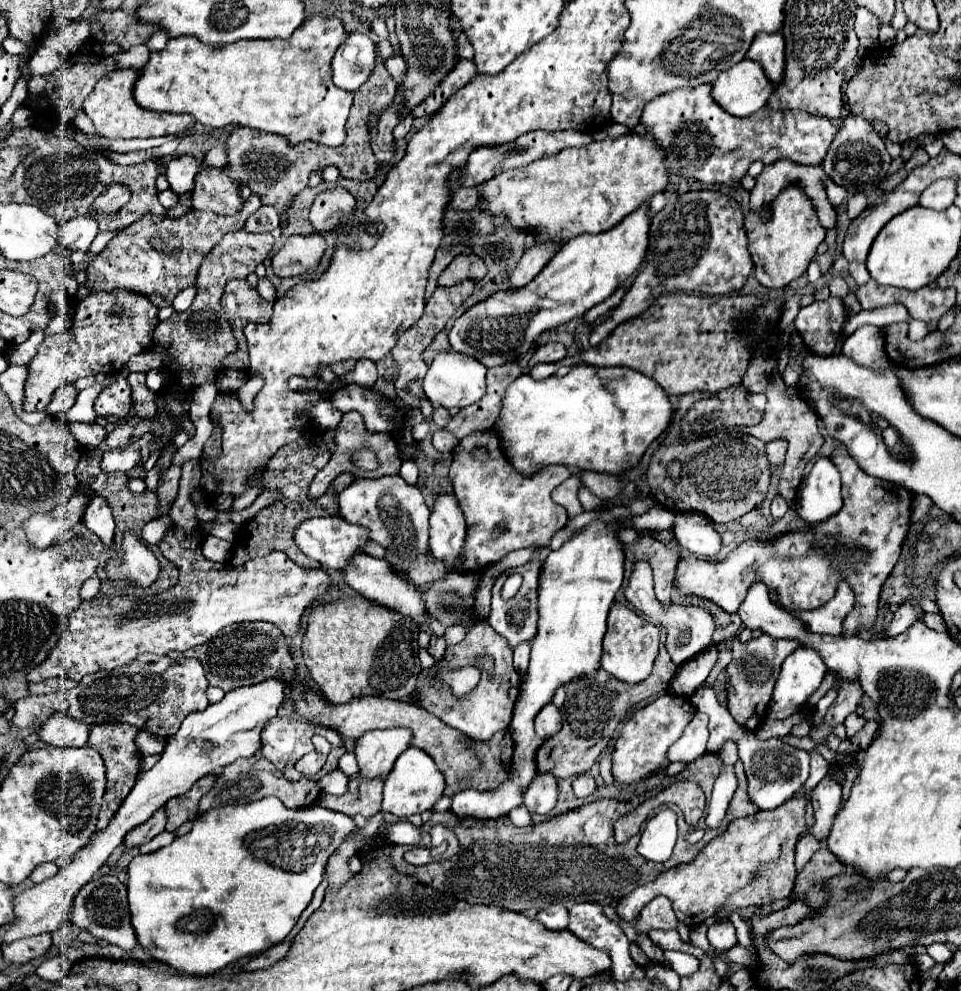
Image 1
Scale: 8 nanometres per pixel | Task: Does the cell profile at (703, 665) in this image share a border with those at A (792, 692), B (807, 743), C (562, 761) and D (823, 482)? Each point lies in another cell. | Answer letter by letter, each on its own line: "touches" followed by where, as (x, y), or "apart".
A: apart
B: apart
C: touches (671, 679)
D: apart

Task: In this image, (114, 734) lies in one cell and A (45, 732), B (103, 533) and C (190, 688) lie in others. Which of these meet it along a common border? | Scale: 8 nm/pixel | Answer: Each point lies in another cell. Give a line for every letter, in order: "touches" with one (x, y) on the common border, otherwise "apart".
A: touches (88, 735)
B: apart
C: touches (116, 722)

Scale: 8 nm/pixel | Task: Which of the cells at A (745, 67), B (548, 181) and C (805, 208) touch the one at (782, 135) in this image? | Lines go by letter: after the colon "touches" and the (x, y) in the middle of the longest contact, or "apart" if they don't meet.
A: touches (726, 110)
B: touches (661, 150)
C: apart

